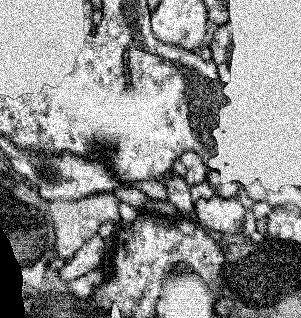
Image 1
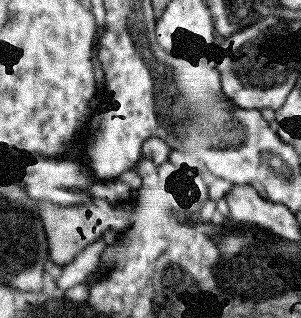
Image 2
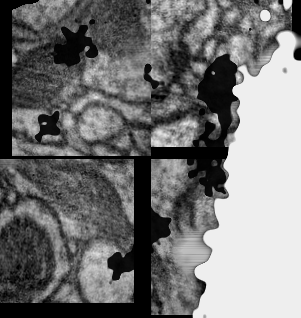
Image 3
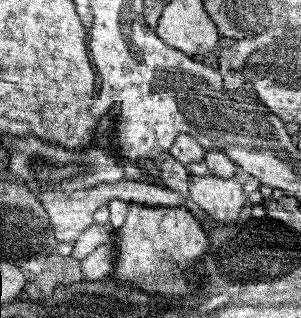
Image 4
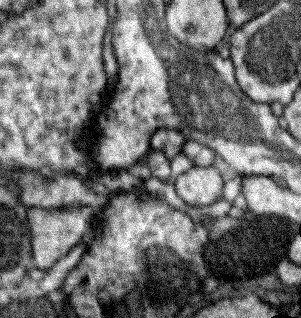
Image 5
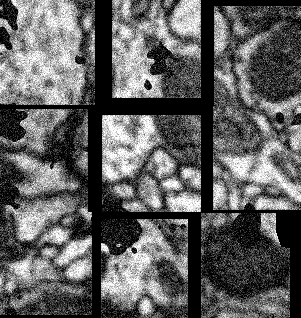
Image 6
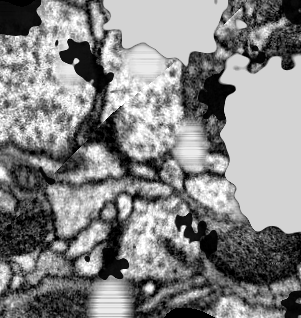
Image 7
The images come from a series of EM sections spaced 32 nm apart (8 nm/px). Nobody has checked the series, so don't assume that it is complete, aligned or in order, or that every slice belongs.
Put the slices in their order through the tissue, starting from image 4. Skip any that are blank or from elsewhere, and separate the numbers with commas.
4, 7, 6, 1, 2, 5, 3

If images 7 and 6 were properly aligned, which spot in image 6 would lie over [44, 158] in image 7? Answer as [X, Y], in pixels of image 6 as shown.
[22, 153]

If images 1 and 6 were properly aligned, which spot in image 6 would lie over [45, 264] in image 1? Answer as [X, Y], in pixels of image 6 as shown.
[32, 254]

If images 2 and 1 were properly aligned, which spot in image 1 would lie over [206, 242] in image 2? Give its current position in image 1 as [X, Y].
[214, 249]

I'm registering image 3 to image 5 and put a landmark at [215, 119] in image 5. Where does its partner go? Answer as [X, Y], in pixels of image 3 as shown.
[67, 173]

